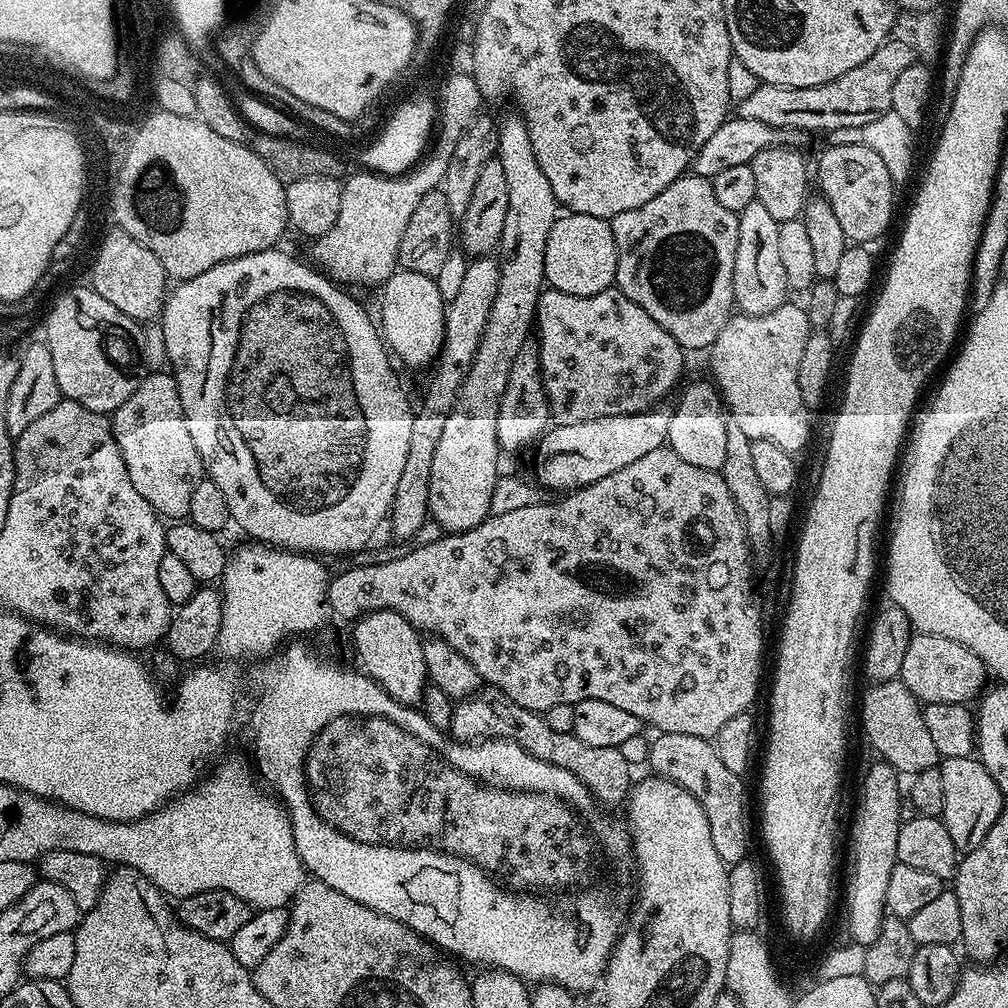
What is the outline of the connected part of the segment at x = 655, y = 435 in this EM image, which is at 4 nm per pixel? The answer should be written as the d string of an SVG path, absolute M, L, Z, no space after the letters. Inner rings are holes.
M657 406L638 414L603 416L573 424L557 423L549 427L535 445L535 483L548 492L556 492L552 494L567 494L598 482L598 478L606 478L606 474L614 474L614 470L622 470L622 466L638 462L638 458L650 454L650 450L665 447L671 417L672 413L667 407Z

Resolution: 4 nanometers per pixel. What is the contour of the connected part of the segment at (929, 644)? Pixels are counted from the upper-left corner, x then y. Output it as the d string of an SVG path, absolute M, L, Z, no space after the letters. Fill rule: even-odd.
M922 632L913 635L906 646L906 658L902 658L902 670L898 678L915 694L921 705L938 702L968 704L981 695L982 689L989 683L990 673L982 658L978 658L974 650L962 646L962 642Z

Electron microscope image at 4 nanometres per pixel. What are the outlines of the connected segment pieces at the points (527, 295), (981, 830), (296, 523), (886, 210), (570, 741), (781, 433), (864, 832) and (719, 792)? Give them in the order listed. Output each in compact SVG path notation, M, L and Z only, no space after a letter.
M519 111L504 112L496 120L498 144L496 156L502 162L502 171L506 174L506 187L510 193L510 206L506 210L506 226L502 226L502 238L498 249L498 259L500 261L500 277L498 278L498 294L494 294L494 306L490 306L490 318L486 318L486 330L482 342L478 342L478 354L474 354L474 366L470 366L470 374L466 374L466 382L462 382L458 398L446 418L446 426L442 426L442 435L438 438L438 447L434 450L434 466L430 468L430 498L428 499L428 511L431 519L440 524L445 533L465 532L474 526L478 526L487 520L491 513L491 496L494 494L495 482L502 475L500 468L500 443L498 442L498 406L502 402L502 394L506 394L506 381L510 379L510 366L514 366L514 357L518 355L518 350L522 350L524 344L529 343L530 333L534 328L536 319L536 303L540 293L545 291L546 281L544 279L544 267L546 266L546 238L550 238L550 226L554 226L558 215L558 205L554 198L554 190L550 190L550 181L546 179L546 174L542 174L542 166L538 166L538 158L534 158L534 146L530 146L530 130L526 130L526 122Z
M972 756L941 759L938 767L942 774L943 791L940 819L944 821L946 831L954 841L957 853L978 850L990 826L998 822L998 814L1002 814L1006 806L1006 797L1002 794L1002 790L998 790L998 782L990 778L986 766L982 766L979 759Z
M275 246L258 253L230 258L197 277L177 283L177 288L173 292L171 289L162 309L165 354L182 398L186 430L190 430L190 438L194 438L194 446L204 463L207 479L212 480L226 497L226 506L230 506L232 515L231 523L237 524L248 535L245 537L261 544L329 558L340 556L343 552L358 551L379 530L380 523L389 519L394 490L398 490L398 477L402 475L402 465L410 450L414 408L408 405L408 396L392 369L389 349L373 317L371 320L367 310L354 297L347 296L344 293L347 291L339 283L333 282L311 263L303 264L290 253L279 250Z
M837 142L832 144L820 156L820 161L814 164L814 180L820 183L819 195L826 202L830 202L830 210L838 217L842 225L842 234L849 242L856 246L871 245L871 240L876 240L888 228L892 220L892 191L894 185L886 166L882 166L882 158L874 154L864 144L845 144Z
M491 686L481 687L480 691L453 707L450 735L457 742L479 742L485 738L512 740L530 754L534 754L534 758L545 760L554 766L562 766L562 770L570 770L570 774L577 776L604 806L623 805L634 784L633 769L626 762L626 758L622 758L620 749L610 746L586 746L586 742L582 742L582 738L572 732L557 734L550 730L550 726L546 726L541 713L518 706L514 698Z
M793 302L778 306L778 310L770 310L770 314L761 316L733 315L722 326L722 334L712 343L712 376L725 405L730 419L738 422L738 427L752 441L774 442L774 446L782 446L782 450L793 454L808 444L808 435L812 432L812 424L808 421L810 409L802 402L802 390L798 390L798 366L802 362L802 350L806 350L806 342L810 335L808 314L803 307Z
M876 762L876 765L865 774L864 789L860 792L860 813L856 816L856 829L852 832L852 844L856 847L856 853L852 856L852 877L848 880L848 932L860 946L872 944L882 930L882 922L886 915L886 886L890 883L890 870L894 870L898 863L896 851L898 830L901 826L898 820L898 804L902 795L902 784L900 788L896 779L898 773L895 768L883 762Z
M661 732L648 745L647 767L657 776L682 786L698 803L706 814L706 822L710 822L710 838L714 838L714 850L718 850L718 858L722 858L725 866L731 866L749 859L748 853L748 796L744 793L744 780L734 770L729 770L718 758L718 750L711 739L694 734L674 734Z

